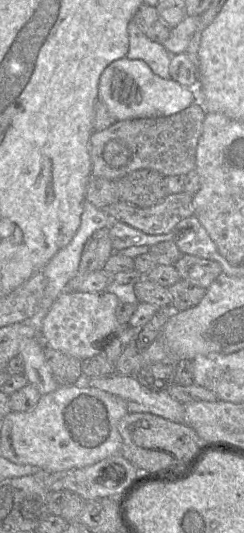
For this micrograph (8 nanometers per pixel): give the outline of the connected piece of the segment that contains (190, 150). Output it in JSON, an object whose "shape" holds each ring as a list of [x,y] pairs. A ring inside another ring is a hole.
{"shape":[[[198,100],[184,110],[170,116],[116,121],[104,130],[93,131],[90,139],[91,176],[116,181],[138,169],[152,169],[163,177],[186,176],[190,171],[196,169],[196,149],[206,113]]]}

